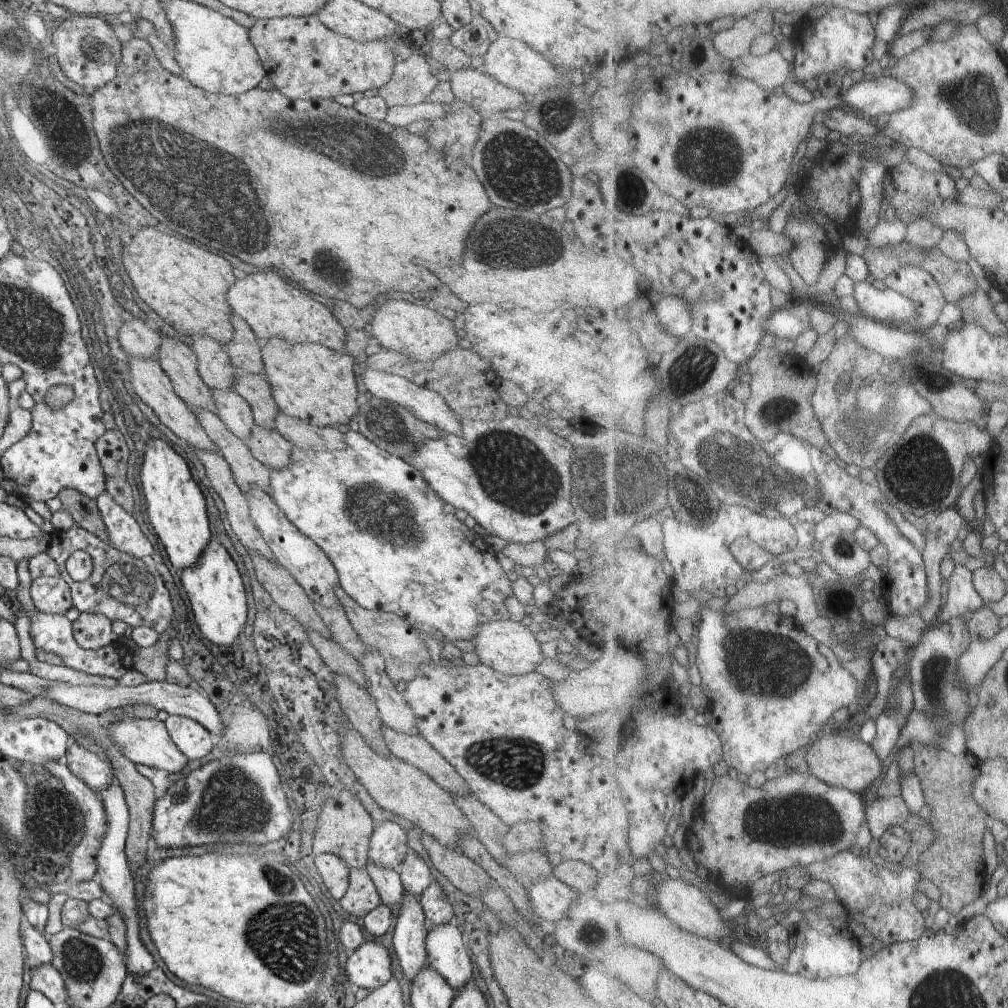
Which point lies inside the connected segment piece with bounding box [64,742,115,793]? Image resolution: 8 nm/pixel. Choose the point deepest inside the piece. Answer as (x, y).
(97, 774)

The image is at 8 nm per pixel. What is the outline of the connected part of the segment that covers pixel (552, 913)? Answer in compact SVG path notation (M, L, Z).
M556 877L545 880L539 887L531 892L531 897L536 898L534 911L542 920L558 920L566 914L572 902L572 890L567 884Z

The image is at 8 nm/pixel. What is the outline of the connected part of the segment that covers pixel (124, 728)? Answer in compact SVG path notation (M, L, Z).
M122 718L122 720L116 720L116 722L106 723L105 727L110 742L134 764L146 764L150 768L166 770L170 774L180 772L188 764L189 758L174 744L165 724L160 720Z

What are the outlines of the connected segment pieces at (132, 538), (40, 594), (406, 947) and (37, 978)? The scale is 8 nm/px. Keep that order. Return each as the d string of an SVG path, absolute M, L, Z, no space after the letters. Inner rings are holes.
M105 490L95 501L103 518L110 545L139 559L154 552L150 540L140 530L138 522L120 504L116 504L116 500L108 491Z
M40 577L33 579L30 596L38 611L49 615L65 615L73 606L71 588L62 577Z
M404 892L404 899L393 930L393 946L402 968L402 974L408 980L429 965L428 952L426 952L426 938L429 923L425 920L424 910L421 906L420 894Z
M52 963L31 969L30 988L44 994L53 1004L64 1004L68 1000L66 984Z

